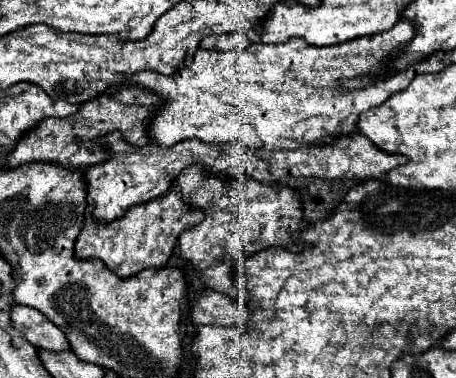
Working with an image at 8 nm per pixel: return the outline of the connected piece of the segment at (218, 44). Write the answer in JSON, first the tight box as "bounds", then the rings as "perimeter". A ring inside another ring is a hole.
{"bounds":[201,33,247,51],"perimeter":[[[221,33],[221,35],[209,35],[203,39],[201,47],[207,47],[207,49],[217,49],[217,51],[227,51],[227,49],[243,49],[247,47],[247,39],[243,33]]]}

